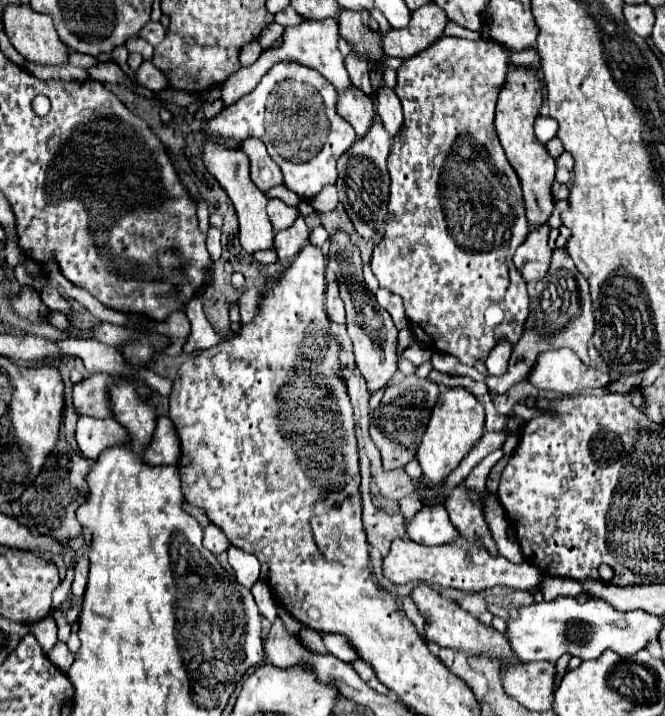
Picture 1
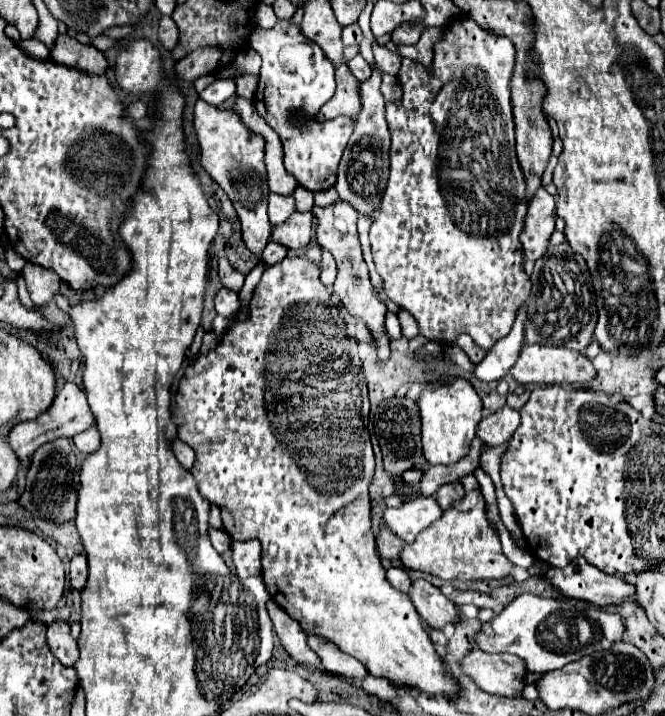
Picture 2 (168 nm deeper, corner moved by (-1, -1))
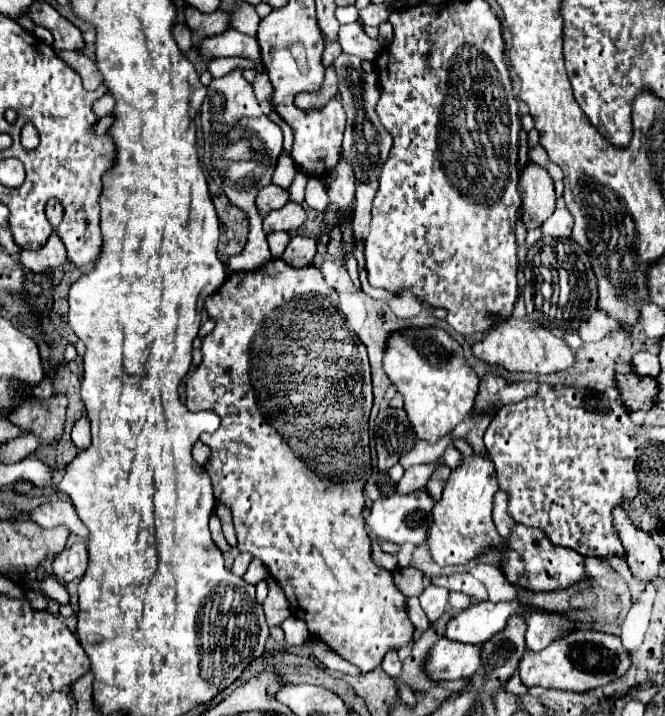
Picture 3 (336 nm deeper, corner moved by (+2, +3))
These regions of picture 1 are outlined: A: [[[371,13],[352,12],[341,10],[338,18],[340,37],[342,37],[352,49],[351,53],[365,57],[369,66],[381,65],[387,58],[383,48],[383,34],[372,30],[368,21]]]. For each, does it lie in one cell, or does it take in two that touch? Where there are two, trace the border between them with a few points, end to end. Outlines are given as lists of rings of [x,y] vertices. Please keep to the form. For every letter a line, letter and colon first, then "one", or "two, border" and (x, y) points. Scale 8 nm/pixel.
A: one

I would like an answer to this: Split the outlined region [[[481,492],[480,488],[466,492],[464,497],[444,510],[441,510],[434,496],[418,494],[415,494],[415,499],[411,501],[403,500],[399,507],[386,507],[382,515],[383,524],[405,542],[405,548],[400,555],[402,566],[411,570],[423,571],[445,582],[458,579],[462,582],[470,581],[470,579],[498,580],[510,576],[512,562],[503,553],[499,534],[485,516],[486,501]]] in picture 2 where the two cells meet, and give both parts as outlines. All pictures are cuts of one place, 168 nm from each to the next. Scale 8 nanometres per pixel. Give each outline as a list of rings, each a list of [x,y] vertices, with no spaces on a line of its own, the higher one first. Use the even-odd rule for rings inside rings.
[[[480,488],[466,492],[464,497],[444,509],[441,517],[424,529],[414,543],[405,544],[400,555],[402,566],[423,571],[445,582],[498,580],[510,576],[512,562],[503,553],[499,534],[485,516],[486,501],[481,492]]]
[[[415,495],[415,499],[405,499],[399,507],[386,507],[382,515],[383,524],[405,544],[414,543],[443,514],[434,496]]]

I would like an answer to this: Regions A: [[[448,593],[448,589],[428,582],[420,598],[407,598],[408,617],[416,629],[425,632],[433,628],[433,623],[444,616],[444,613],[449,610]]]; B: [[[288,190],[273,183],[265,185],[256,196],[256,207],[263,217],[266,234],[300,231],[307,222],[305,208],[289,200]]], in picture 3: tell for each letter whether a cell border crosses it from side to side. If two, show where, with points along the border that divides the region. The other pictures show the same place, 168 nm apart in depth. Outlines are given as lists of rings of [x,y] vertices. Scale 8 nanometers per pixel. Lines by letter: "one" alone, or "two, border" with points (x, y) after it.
A: two, border (419, 598), (418, 601), (421, 608), (432, 623)
B: two, border (288, 199), (280, 208), (274, 209), (263, 218)

